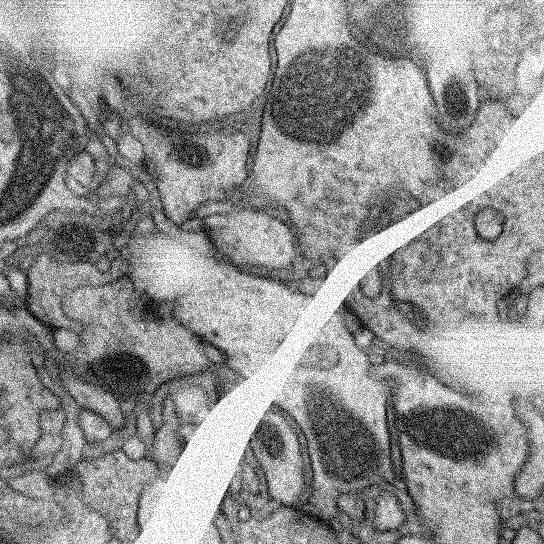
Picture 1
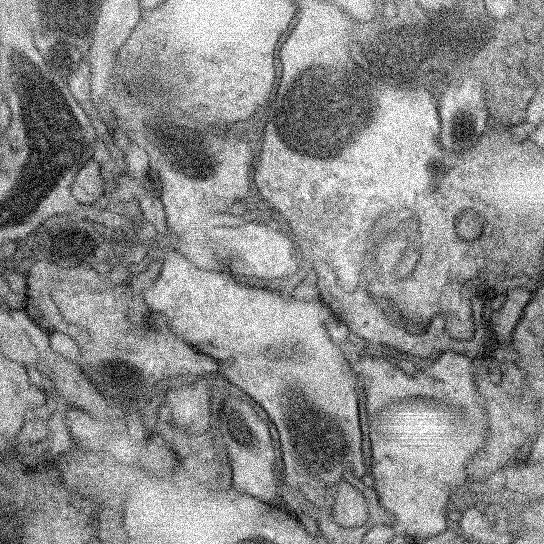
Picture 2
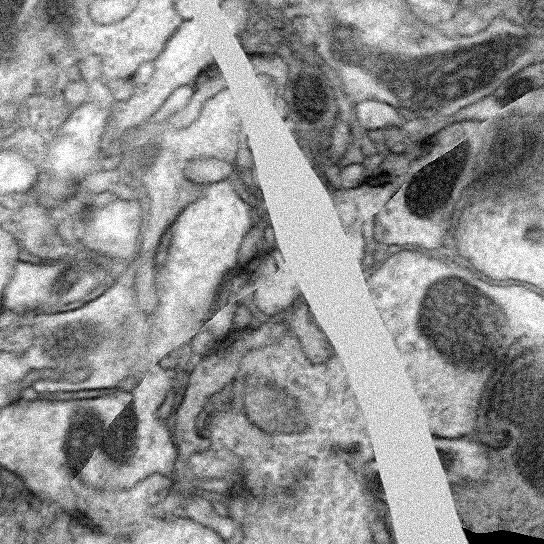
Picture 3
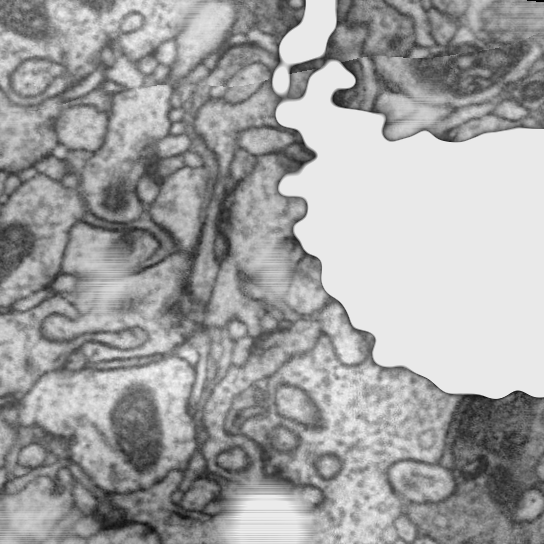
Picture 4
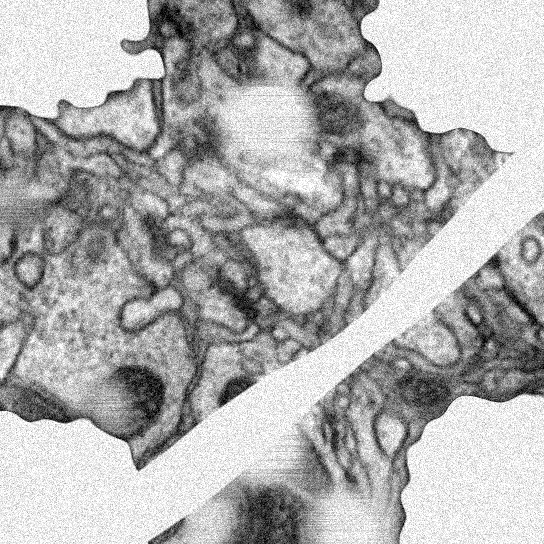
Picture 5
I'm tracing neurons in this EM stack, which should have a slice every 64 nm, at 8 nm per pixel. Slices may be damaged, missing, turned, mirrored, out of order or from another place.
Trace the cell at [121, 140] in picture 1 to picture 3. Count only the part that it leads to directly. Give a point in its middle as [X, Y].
[395, 165]

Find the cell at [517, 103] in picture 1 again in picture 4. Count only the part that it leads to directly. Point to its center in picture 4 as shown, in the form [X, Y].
[406, 531]

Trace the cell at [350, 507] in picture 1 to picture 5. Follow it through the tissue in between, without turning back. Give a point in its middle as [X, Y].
[228, 62]

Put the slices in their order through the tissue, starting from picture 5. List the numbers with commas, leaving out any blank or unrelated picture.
5, 4, 3, 2, 1

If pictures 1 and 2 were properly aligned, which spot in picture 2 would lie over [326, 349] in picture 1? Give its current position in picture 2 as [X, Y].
[301, 343]

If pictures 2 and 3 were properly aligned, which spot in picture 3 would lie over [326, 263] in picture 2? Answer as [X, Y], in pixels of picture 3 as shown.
[267, 338]

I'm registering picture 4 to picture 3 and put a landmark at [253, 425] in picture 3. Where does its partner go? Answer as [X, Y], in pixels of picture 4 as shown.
[282, 423]

